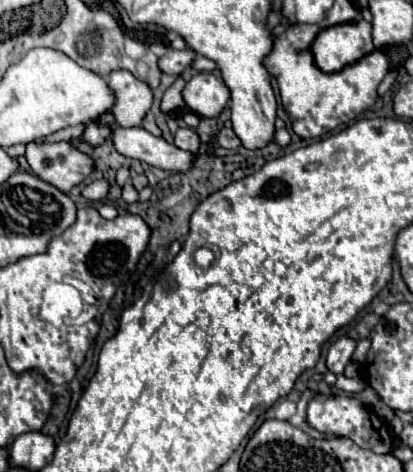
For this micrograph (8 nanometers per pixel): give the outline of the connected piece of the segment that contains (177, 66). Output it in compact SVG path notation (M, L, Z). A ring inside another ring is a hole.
M167 49L167 53L163 57L159 57L159 69L169 75L181 75L183 69L187 69L193 59L195 59L195 51L191 51L191 49L187 49L187 51Z

